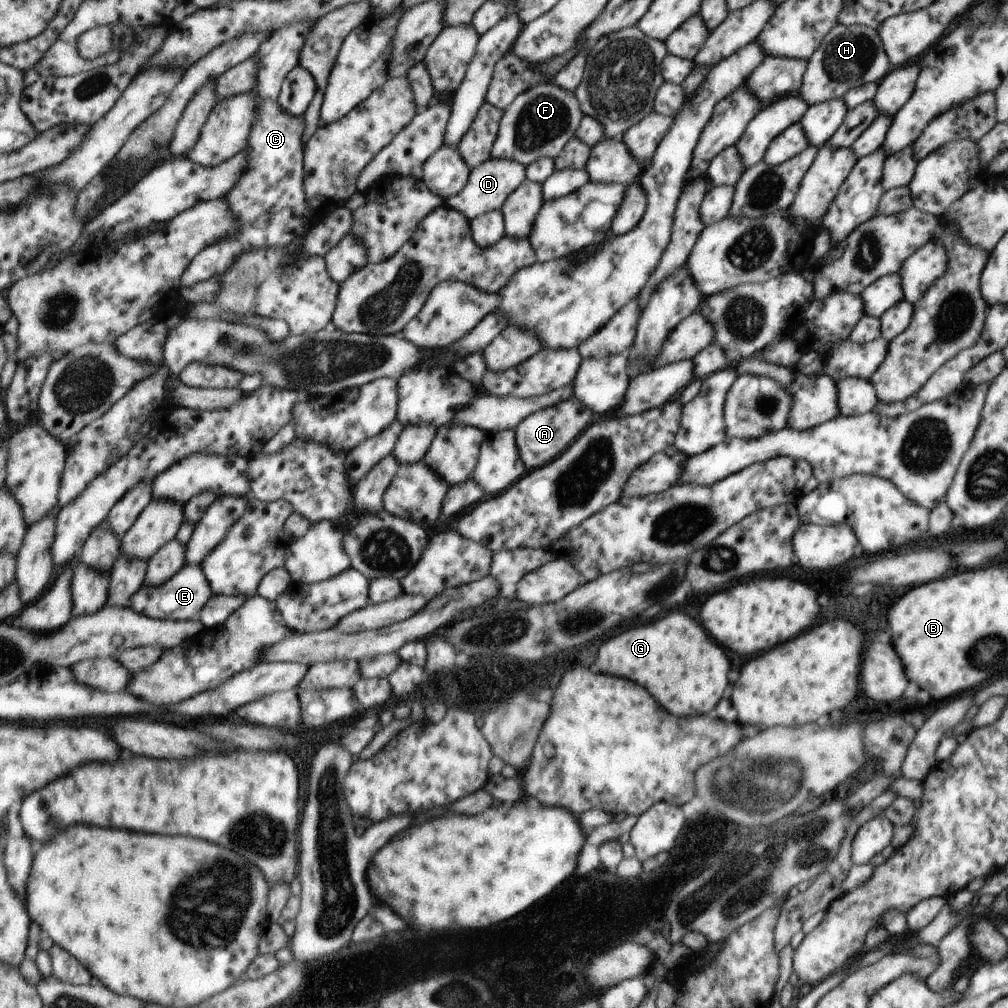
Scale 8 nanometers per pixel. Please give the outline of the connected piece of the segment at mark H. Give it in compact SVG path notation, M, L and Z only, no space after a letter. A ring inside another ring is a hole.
M837 23L811 54L801 79L798 95L808 106L831 99L841 99L850 88L877 83L891 66L882 47L878 32L865 25Z

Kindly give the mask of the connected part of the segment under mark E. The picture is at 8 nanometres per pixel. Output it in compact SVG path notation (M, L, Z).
M185 564L173 578L169 578L161 586L143 584L141 590L137 592L137 598L133 600L133 608L135 608L135 612L159 620L191 621L197 619L197 614L202 612L214 595L202 566Z

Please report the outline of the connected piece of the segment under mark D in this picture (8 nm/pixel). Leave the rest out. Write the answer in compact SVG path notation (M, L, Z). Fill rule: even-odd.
M487 158L482 164L470 169L467 183L455 196L445 199L445 206L461 212L468 220L487 211L499 209L506 197L526 178L525 167L515 160Z

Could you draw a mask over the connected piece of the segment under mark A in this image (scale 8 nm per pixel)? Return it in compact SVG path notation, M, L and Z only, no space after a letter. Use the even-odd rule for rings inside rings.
M575 397L561 400L553 406L547 406L547 408L534 412L533 415L526 416L513 430L519 460L523 462L526 471L545 466L550 460L565 451L567 444L573 443L575 436L581 434L585 426L589 426L594 419L596 417L593 412L582 406Z

